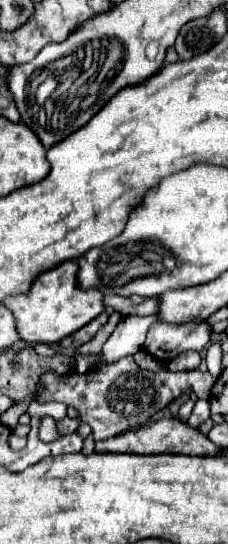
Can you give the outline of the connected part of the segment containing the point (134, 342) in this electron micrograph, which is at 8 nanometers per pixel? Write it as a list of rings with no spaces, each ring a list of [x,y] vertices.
[[[157,314],[153,316],[125,316],[115,326],[113,334],[103,346],[105,362],[115,362],[123,356],[131,356],[143,348],[145,334],[153,322],[157,322]]]

